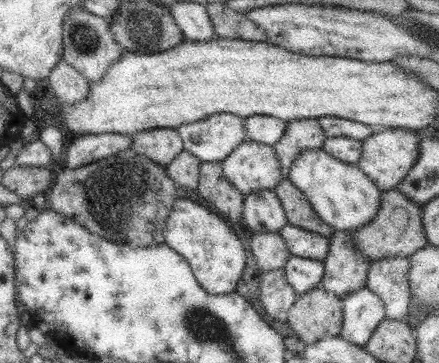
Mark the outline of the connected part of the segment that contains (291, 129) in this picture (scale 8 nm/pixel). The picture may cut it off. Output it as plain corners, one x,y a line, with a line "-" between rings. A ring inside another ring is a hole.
316,118
287,122
284,135
274,147
282,177
287,178
289,176
296,157
306,150
323,149
326,139
326,134

